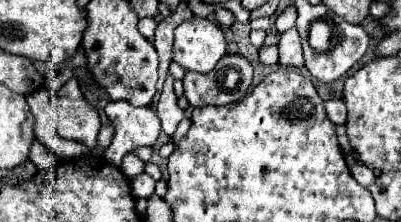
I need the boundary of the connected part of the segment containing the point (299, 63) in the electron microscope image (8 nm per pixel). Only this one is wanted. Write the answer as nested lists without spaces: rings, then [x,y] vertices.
[[[290,28],[284,34],[280,34],[278,50],[280,50],[280,66],[284,66],[284,68],[302,68],[304,66],[302,46],[300,46],[296,28]]]

